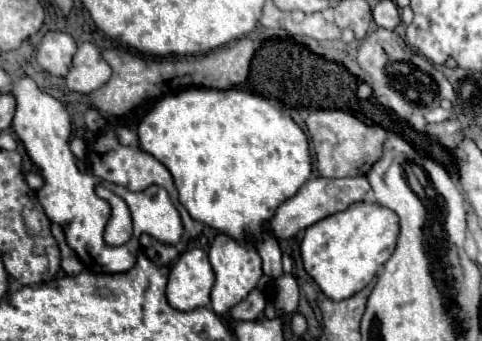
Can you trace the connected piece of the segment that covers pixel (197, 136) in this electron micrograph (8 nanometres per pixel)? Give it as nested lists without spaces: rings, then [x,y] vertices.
[[[187,88],[159,98],[139,122],[137,136],[139,146],[153,154],[171,172],[179,190],[179,202],[187,208],[193,220],[225,232],[235,240],[255,240],[255,248],[263,260],[263,272],[273,278],[283,274],[279,244],[273,236],[263,234],[263,222],[275,214],[281,202],[295,196],[311,176],[307,136],[289,116],[271,106],[265,98],[237,88]]]

